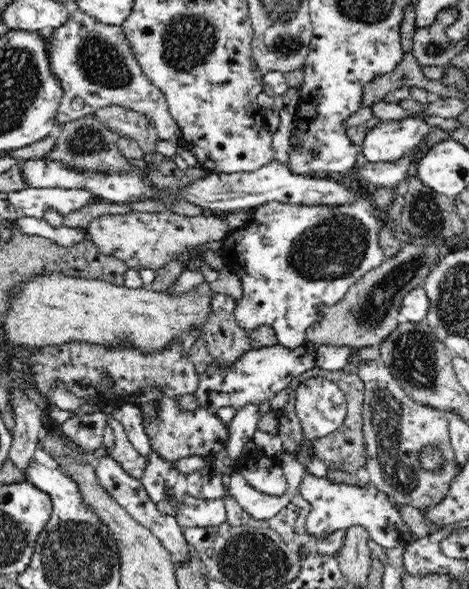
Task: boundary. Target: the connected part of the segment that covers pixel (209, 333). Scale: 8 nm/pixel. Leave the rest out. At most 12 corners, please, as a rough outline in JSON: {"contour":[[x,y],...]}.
{"contour":[[215,293],[201,334],[214,362],[229,366],[250,350],[274,345],[261,325],[245,332],[237,300]]}

